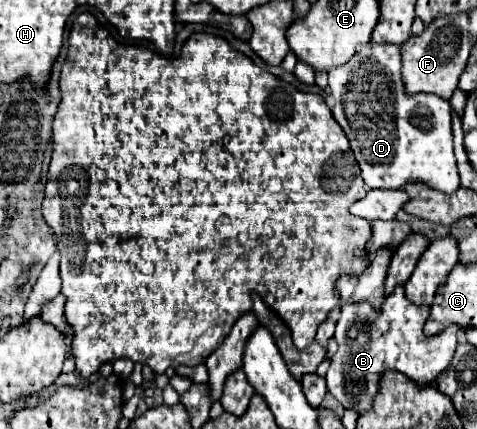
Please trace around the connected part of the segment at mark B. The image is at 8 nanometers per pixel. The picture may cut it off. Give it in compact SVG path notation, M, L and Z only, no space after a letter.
M397 284L395 290L385 298L381 310L375 310L369 302L351 302L351 306L341 306L335 330L339 348L331 358L331 366L325 376L329 392L345 408L363 412L369 410L371 400L377 394L377 380L385 370L399 370L419 386L433 382L453 358L459 326L449 326L443 330L443 334L427 336L423 332L427 316L429 308L413 304L405 296L405 288L401 284Z

